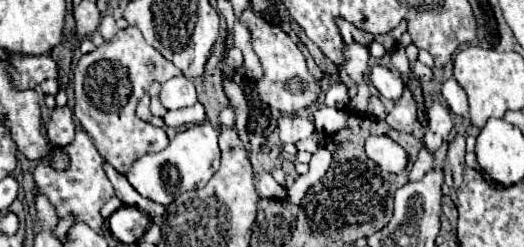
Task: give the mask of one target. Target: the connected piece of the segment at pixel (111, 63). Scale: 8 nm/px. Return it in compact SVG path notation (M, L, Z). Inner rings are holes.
M135 26L119 30L95 52L83 54L75 66L75 118L91 136L99 154L121 174L127 174L133 162L149 152L161 152L169 144L163 128L155 128L135 116L137 102L143 98L153 80L165 82L179 70L153 46L149 46Z

